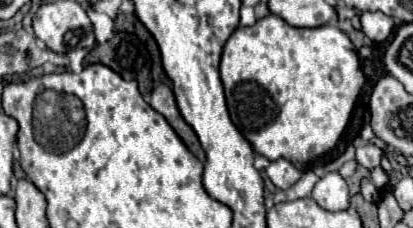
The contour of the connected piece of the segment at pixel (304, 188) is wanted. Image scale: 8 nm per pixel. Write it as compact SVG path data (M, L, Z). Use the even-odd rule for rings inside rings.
M308 170L308 172L304 172L304 176L294 186L290 186L288 190L278 190L274 194L274 202L288 202L288 200L306 198L306 196L310 196L310 192L312 192L312 188L314 188L314 184L318 180L320 180L318 174L312 172L312 170Z

